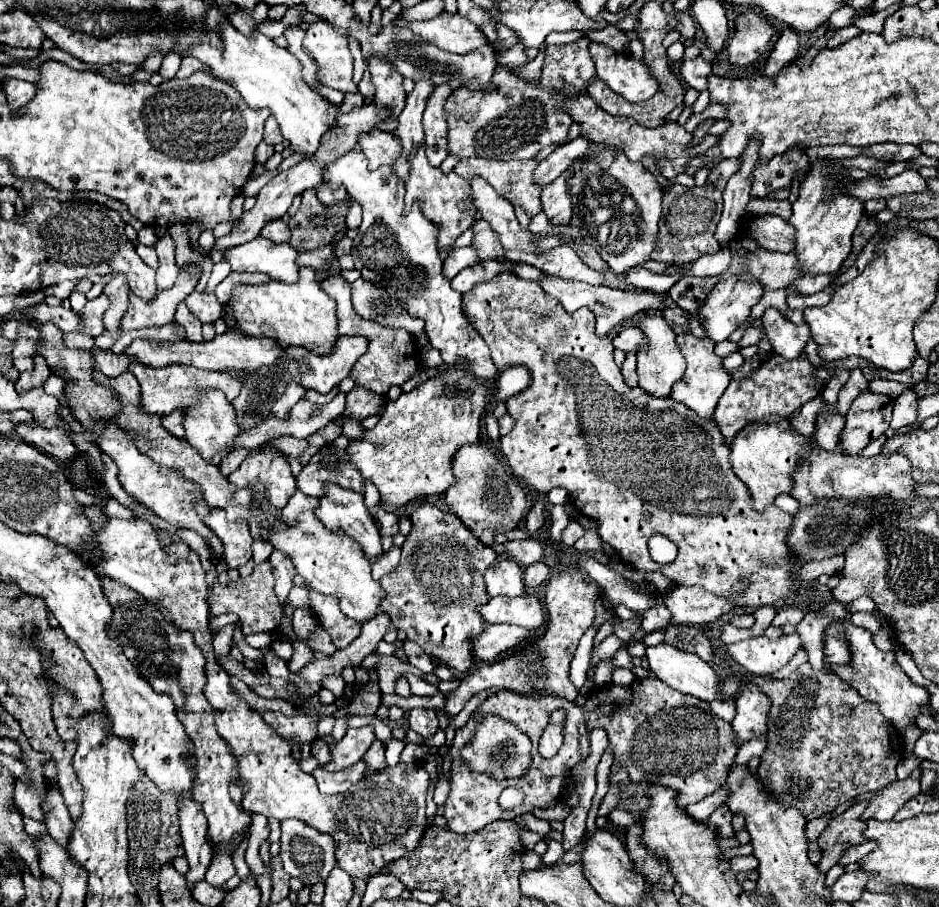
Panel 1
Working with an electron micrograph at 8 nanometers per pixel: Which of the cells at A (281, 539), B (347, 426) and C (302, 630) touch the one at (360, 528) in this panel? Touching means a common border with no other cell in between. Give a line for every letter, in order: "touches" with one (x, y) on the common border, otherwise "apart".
A: touches (345, 534)
B: apart
C: apart

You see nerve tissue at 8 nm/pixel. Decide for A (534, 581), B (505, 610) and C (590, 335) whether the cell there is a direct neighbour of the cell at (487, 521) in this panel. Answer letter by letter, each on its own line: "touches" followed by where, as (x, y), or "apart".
A: apart
B: apart
C: touches (510, 470)

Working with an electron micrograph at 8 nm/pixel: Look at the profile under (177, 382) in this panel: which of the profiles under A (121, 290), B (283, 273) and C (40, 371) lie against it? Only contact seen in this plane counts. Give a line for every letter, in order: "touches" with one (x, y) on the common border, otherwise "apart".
A: apart
B: apart
C: apart

